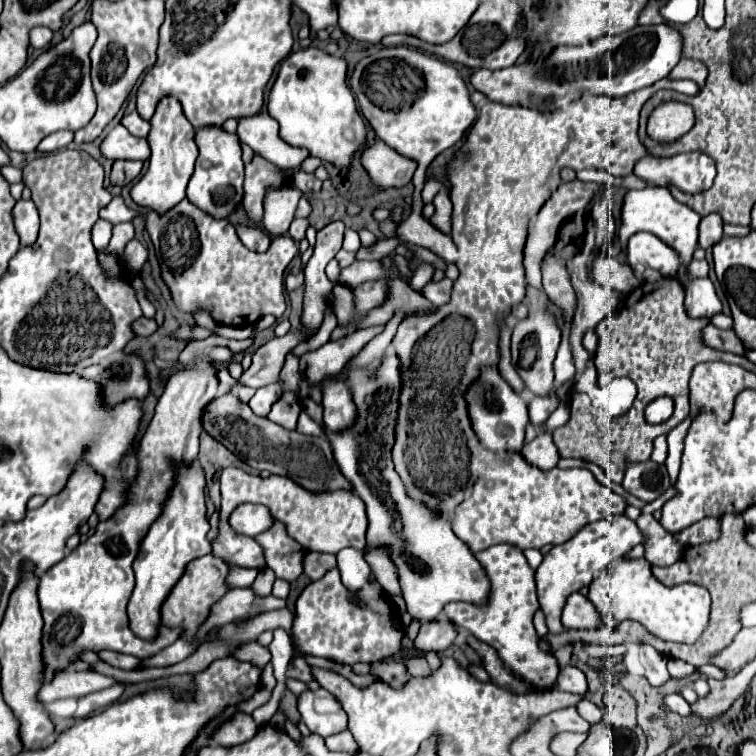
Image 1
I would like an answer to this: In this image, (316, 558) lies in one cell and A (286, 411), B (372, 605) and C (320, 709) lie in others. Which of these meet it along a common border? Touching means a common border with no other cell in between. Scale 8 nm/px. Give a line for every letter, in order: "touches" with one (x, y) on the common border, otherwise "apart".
A: apart
B: touches (324, 574)
C: apart

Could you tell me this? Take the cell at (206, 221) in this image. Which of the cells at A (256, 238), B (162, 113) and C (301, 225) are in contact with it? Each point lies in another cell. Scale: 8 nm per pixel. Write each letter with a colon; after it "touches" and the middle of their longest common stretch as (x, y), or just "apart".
A: touches (248, 247)
B: touches (167, 209)
C: touches (292, 238)

